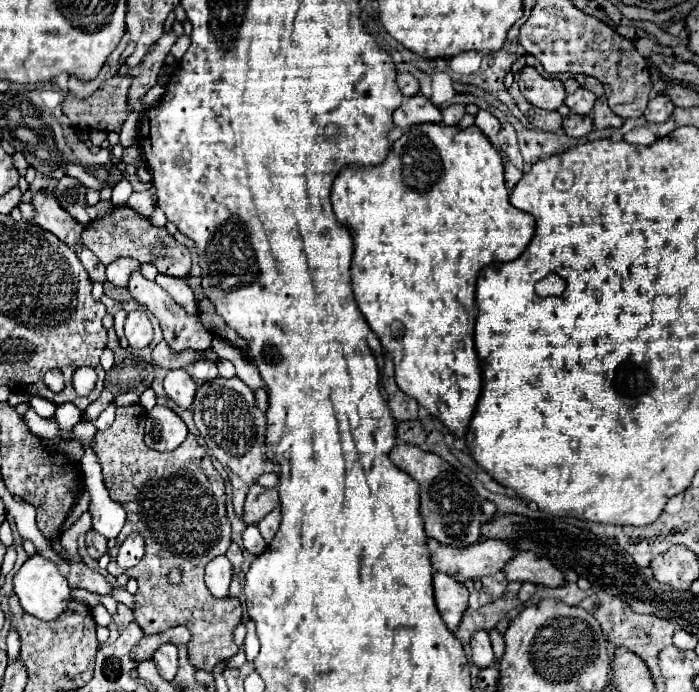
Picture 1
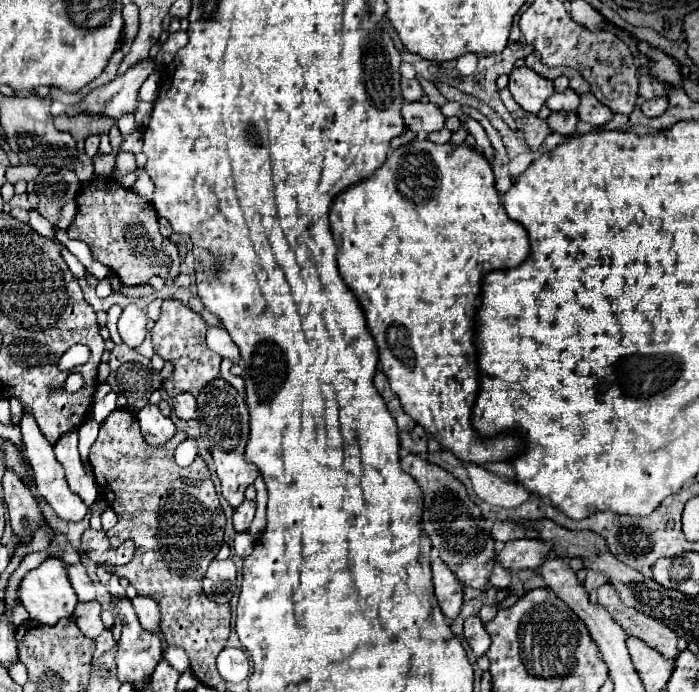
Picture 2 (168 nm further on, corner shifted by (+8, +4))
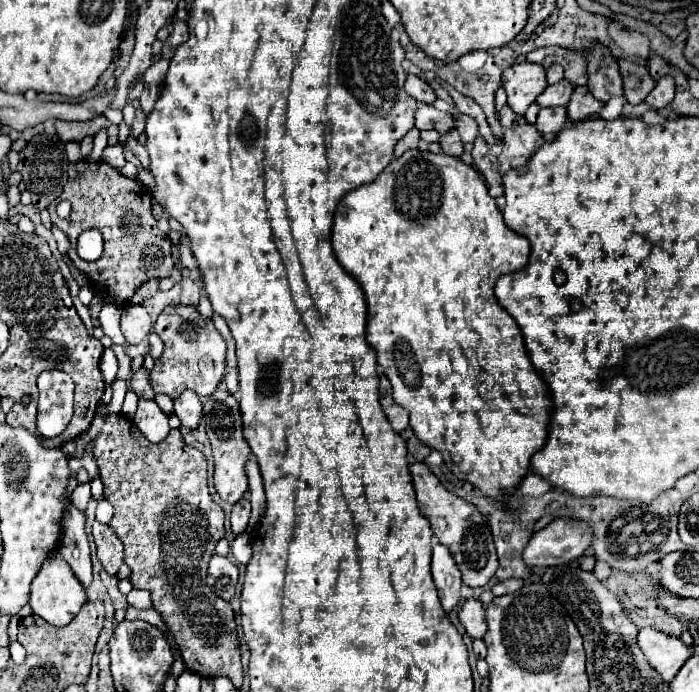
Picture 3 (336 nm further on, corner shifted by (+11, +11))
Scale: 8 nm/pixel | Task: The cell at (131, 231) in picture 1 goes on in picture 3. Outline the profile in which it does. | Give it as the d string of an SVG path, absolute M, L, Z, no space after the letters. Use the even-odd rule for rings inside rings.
M79 161L69 165L69 181L63 189L63 199L71 203L71 215L61 219L55 213L57 203L49 205L53 223L69 235L71 249L69 257L79 271L89 275L95 285L105 285L103 291L107 297L117 303L127 303L133 297L135 287L149 279L171 277L175 263L171 259L171 241L161 235L157 221L151 215L151 193L137 179L121 175L107 163L87 163ZM87 229L99 229L105 239L105 251L97 261L85 261L75 253L77 237Z

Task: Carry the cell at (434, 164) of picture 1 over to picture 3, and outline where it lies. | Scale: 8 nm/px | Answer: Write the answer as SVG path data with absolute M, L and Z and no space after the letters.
M409 149L401 157L393 159L391 165L387 165L381 175L367 183L361 185L353 191L349 191L337 205L335 219L333 219L333 231L331 231L331 243L333 243L333 253L341 267L361 285L367 301L367 341L369 345L377 351L377 363L383 367L387 379L393 385L393 399L397 405L405 407L411 417L411 427L415 435L427 445L437 451L441 451L443 461L447 467L459 477L461 481L469 481L477 489L481 489L483 495L487 497L497 497L501 493L511 493L517 489L517 483L521 477L525 477L529 459L533 453L541 449L541 445L547 439L547 421L549 421L549 409L551 409L551 399L545 381L539 377L539 373L533 369L529 355L523 345L523 335L513 321L513 317L499 305L499 301L493 295L495 281L499 275L517 271L527 265L529 261L529 241L527 237L513 233L505 221L503 215L497 207L497 201L489 195L487 183L483 175L473 167L467 165L463 159L445 155L445 153L429 153L421 149Z

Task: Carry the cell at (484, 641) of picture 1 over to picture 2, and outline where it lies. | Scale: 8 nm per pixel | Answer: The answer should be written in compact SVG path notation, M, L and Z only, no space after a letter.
M468 616L464 620L464 636L466 636L466 642L470 644L474 656L482 656L490 648L490 636L488 636L480 616Z

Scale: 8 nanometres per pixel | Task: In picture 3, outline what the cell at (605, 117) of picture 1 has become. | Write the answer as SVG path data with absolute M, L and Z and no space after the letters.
M575 87L571 101L567 105L567 115L573 121L581 121L581 119L589 119L589 117L597 117L599 111L603 109L603 103L597 101L587 87Z

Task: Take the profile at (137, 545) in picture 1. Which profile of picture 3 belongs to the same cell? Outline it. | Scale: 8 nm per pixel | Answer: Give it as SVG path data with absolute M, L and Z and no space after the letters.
M93 523L93 539L97 545L97 559L103 565L103 569L109 575L115 575L119 567L123 565L123 543L121 539L113 533L109 525L103 523Z

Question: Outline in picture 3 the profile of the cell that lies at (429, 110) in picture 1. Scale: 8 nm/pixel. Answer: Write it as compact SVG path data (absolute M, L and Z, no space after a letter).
M419 105L415 113L415 127L417 129L437 129L439 133L449 131L455 125L453 115L435 109L433 105Z

